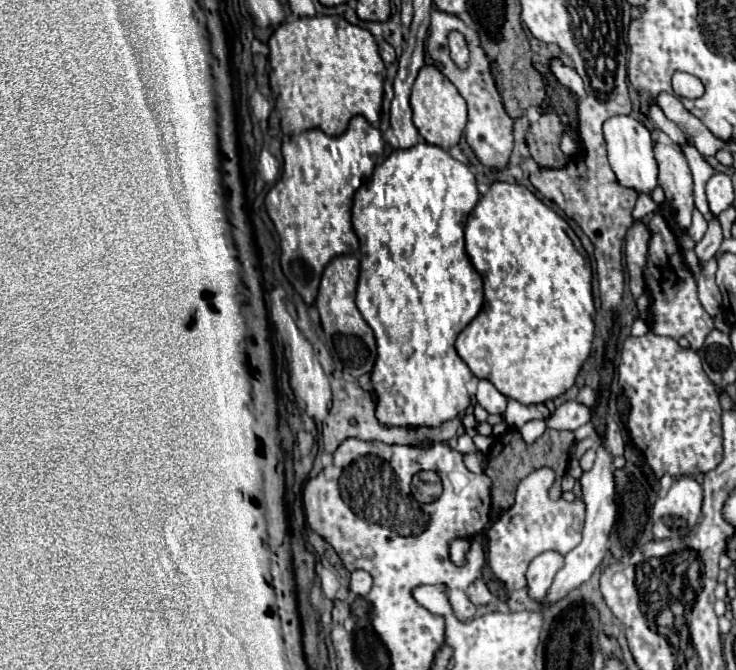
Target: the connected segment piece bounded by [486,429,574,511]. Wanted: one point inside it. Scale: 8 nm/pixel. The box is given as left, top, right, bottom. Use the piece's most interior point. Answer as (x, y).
(510, 459)

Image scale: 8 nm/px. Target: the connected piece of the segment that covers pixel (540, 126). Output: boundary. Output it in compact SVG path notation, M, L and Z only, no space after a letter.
M544 113L534 121L526 133L526 145L530 157L544 169L566 167L570 157L560 151L560 137L564 125L556 113Z

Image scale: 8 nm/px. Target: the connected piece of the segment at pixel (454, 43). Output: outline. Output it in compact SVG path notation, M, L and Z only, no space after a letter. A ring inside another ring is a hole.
M452 31L448 35L448 45L450 45L450 57L456 63L456 67L460 67L460 69L468 67L470 51L468 51L468 41L464 39L464 35L458 31Z

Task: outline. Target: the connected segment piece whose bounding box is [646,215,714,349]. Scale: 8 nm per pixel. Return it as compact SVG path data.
M654 215L648 223L652 237L650 237L650 249L648 249L648 263L646 263L646 289L650 291L652 297L652 319L650 319L650 331L656 335L666 335L672 339L686 337L690 341L692 349L700 349L706 335L714 329L714 323L710 315L702 309L698 301L698 291L696 291L696 279L694 275L686 269L684 259L682 259L682 249L676 243L674 233L666 225L664 217Z

